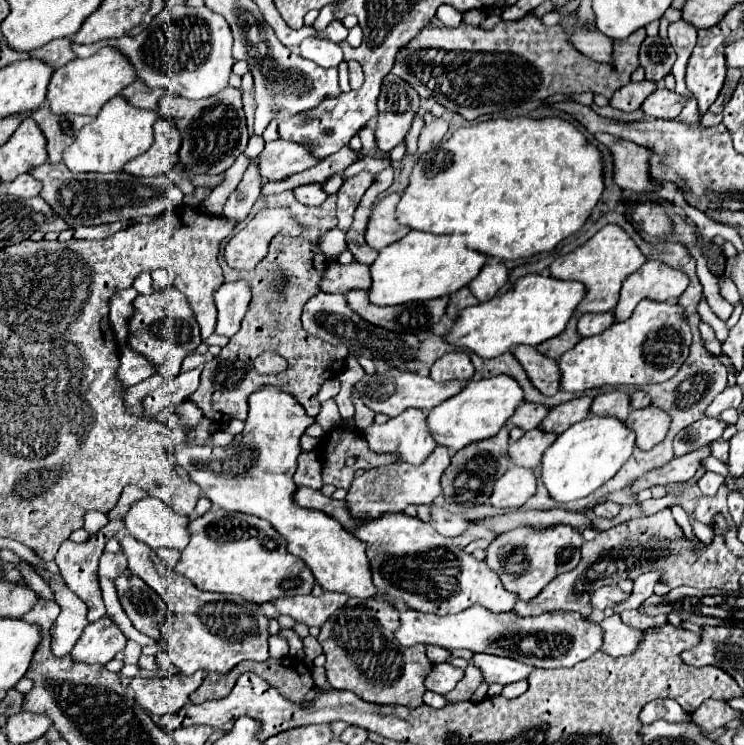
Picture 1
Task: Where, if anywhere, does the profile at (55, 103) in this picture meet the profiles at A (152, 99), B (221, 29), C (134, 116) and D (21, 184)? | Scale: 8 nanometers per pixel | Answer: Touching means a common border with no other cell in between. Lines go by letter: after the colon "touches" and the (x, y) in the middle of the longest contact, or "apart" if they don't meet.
A: touches (126, 86)
B: touches (118, 51)
C: touches (104, 104)
D: apart

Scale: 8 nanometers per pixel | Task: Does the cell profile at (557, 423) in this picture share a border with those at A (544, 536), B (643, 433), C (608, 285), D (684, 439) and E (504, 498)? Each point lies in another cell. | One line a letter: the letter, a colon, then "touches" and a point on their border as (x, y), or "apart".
A: apart
B: apart
C: apart
D: apart
E: apart

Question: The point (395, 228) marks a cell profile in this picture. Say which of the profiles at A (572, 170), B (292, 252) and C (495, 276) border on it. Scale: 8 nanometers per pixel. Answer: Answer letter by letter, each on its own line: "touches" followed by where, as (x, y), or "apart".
A: touches (396, 216)
B: apart
C: apart

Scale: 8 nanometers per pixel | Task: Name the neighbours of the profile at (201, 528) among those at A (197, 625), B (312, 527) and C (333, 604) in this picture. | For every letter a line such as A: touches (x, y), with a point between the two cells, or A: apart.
A: touches (209, 591)
B: touches (287, 549)
C: touches (291, 595)

